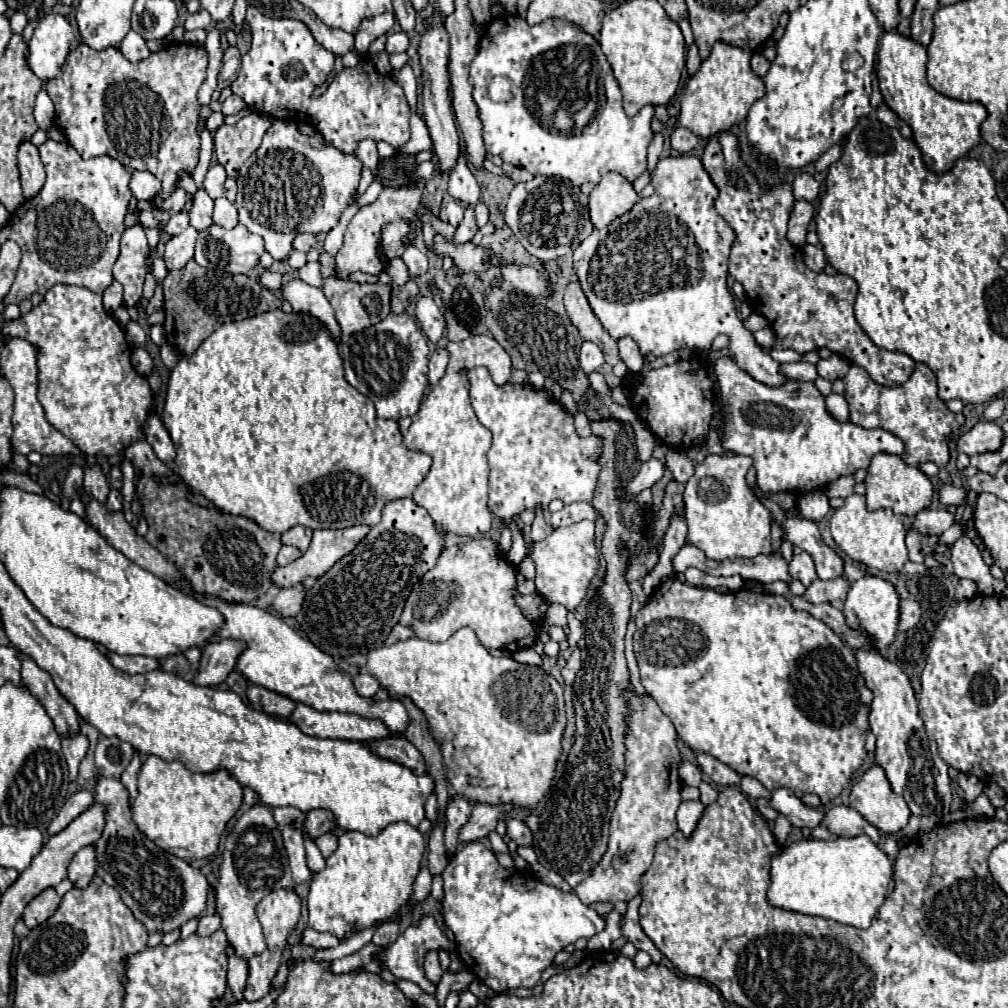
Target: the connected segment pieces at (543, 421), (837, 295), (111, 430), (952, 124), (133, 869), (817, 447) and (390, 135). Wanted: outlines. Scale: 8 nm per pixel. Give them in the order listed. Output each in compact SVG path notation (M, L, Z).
M485 367L475 369L461 369L461 373L469 379L471 389L471 405L477 413L477 419L493 433L493 445L489 449L489 509L505 523L499 535L499 551L501 555L507 555L511 549L511 531L507 523L527 511L537 509L539 505L547 507L553 499L561 499L563 503L575 503L575 501L587 501L591 503L595 483L601 471L599 455L603 451L603 441L595 435L579 437L573 425L573 417L561 407L559 401L545 389L535 389L529 383L505 383L503 387L495 385L491 379L491 373Z
M721 133L709 141L709 145L703 151L703 167L711 175L713 183L719 189L719 197L715 199L715 209L717 213L733 227L735 231L735 243L731 245L731 255L729 255L729 275L739 281L745 287L749 307L755 313L761 313L765 319L775 319L773 321L773 331L775 331L775 347L777 349L793 349L797 353L807 353L807 351L817 351L821 347L831 349L833 353L847 357L847 361L863 367L871 379L879 385L885 387L899 387L903 385L909 375L915 369L915 361L909 361L909 355L901 351L887 351L879 349L867 333L863 333L861 325L855 321L853 313L853 303L857 297L857 283L853 277L835 273L815 273L803 263L803 253L799 247L791 245L787 239L787 221L793 211L795 197L791 193L789 185L781 185L775 189L763 189L755 175L749 173L749 167L743 163L739 155L739 145L737 137L731 133Z
M55 285L45 293L45 301L33 307L27 315L5 325L3 333L23 337L39 351L39 401L45 409L47 421L75 443L89 457L117 455L121 449L143 439L143 425L153 407L153 391L149 381L133 371L129 355L131 349L125 341L121 325L103 309L101 295L75 285Z
M887 31L883 35L877 59L877 77L883 101L911 127L913 139L923 153L923 163L933 173L951 171L957 159L979 145L979 127L987 119L987 109L977 101L957 101L937 93L925 77L927 49L897 31Z
M99 777L97 785L95 785L95 803L105 807L105 829L93 845L95 857L97 857L97 875L109 887L117 889L123 903L133 911L135 919L139 919L147 927L149 933L155 933L155 931L169 933L169 931L185 925L189 919L201 917L205 911L205 901L207 901L207 891L209 891L209 883L207 883L205 875L199 869L191 867L185 859L179 859L179 857L163 851L161 847L157 847L151 839L147 839L135 827L133 817L131 817L131 809L129 809L129 793L121 785L121 781Z
M729 357L715 363L715 375L725 413L721 425L721 445L727 451L753 459L753 467L757 471L757 485L765 493L773 495L779 491L815 491L839 479L841 475L851 475L857 469L867 469L873 455L877 453L903 453L903 441L885 429L863 429L853 423L839 423L837 419L833 419L825 407L823 395L811 381L803 383L791 379L779 387L769 387L739 369L737 363Z
M257 7L247 9L247 21L253 41L247 55L243 55L243 65L235 83L231 83L231 91L239 95L249 109L275 119L307 123L315 127L327 143L347 155L367 137L393 147L401 147L409 141L411 107L403 87L391 75L377 73L371 61L359 61L357 67L343 69L325 85L333 73L335 55L313 39L303 21L265 17Z

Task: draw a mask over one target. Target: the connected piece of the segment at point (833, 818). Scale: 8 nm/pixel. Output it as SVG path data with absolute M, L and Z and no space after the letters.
M833 805L831 809L825 809L821 825L837 837L857 837L865 833L875 843L879 843L879 831L871 823L867 823L863 815L859 815L853 807L847 805Z

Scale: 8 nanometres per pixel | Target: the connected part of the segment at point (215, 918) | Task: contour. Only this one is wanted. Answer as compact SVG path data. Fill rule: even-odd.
M213 913L213 915L203 915L201 919L199 919L199 925L197 925L197 935L211 935L211 933L215 933L217 929L219 929L221 925L219 925L219 915L217 913Z

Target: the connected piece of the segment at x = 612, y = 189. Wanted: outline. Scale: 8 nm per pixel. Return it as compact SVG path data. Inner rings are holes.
M609 171L601 179L601 183L591 191L591 197L589 197L591 221L597 229L603 229L613 219L627 213L637 201L639 201L639 195L635 193L633 185L623 175Z

